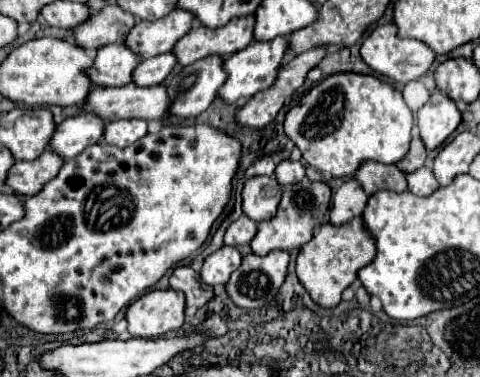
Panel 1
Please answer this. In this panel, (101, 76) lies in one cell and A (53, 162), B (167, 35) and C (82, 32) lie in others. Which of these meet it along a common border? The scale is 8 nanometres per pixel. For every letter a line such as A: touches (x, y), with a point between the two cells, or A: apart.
A: apart
B: touches (131, 50)
C: touches (106, 44)

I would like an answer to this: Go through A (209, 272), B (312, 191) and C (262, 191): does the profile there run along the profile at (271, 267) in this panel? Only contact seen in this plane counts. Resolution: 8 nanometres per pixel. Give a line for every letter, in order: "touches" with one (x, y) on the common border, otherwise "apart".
A: touches (233, 271)
B: touches (269, 251)
C: apart

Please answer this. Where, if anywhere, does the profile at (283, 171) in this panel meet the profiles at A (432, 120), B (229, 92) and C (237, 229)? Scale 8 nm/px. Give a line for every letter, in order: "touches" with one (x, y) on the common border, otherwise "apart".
A: apart
B: apart
C: apart

